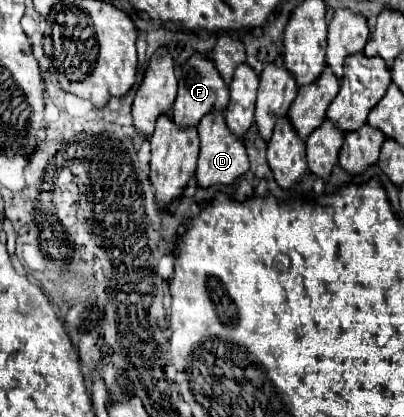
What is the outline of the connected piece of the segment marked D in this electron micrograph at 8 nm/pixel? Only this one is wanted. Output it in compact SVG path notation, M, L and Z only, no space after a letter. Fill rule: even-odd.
M210 112L202 122L198 124L198 136L200 136L200 156L198 156L198 168L196 168L196 182L200 188L210 188L214 184L230 186L238 176L248 172L248 156L246 148L240 138L234 138L228 126L224 124L224 114Z

